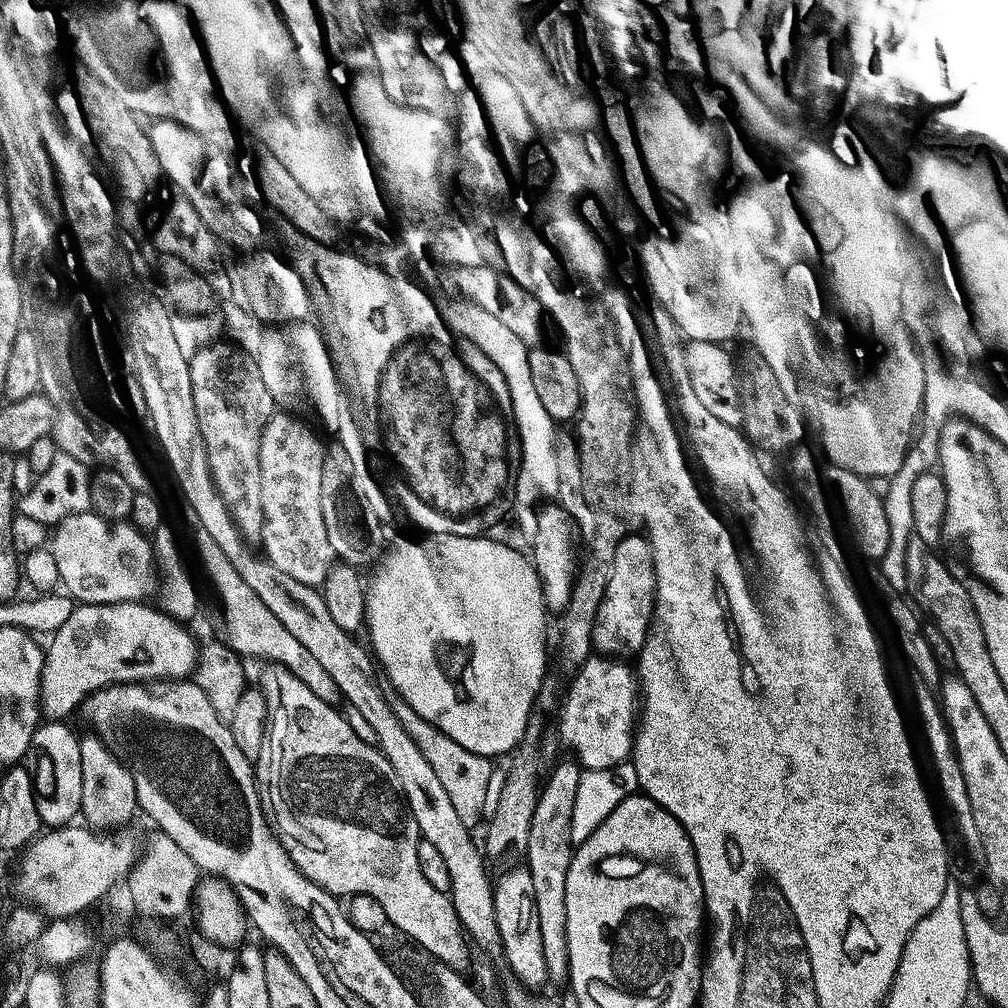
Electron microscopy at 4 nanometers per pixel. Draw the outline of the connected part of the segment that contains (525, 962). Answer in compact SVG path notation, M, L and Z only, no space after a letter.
M516 866L513 872L497 879L494 884L496 917L502 960L517 976L519 983L528 990L540 990L549 983L546 970L546 950L542 946L542 925L538 922L538 902L534 898L534 878L530 878L527 867Z

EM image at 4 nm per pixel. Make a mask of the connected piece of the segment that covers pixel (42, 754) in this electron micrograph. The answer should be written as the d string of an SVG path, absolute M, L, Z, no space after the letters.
M49 719L33 735L26 757L26 768L35 780L36 795L39 799L40 813L52 826L64 826L75 821L84 806L84 763L74 738L74 727L64 720Z

